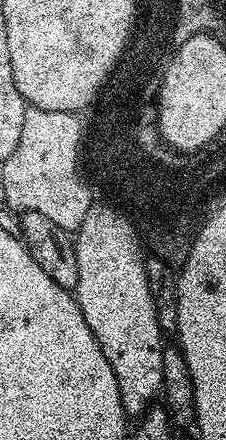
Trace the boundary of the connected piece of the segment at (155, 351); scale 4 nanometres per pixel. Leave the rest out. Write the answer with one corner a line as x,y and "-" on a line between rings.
95,204
88,212
88,216
84,216
74,238
78,283
72,293
78,300
78,307
88,328
92,328
92,336
96,336
96,344
100,344
108,364
112,364
112,372
116,372
116,384
122,382
120,388
122,407
126,410
142,410
142,402
146,402
146,398
154,394
154,386
158,386
161,329
156,324
156,311
153,310
152,299
146,289
134,234
127,226
125,213
121,209
118,210

